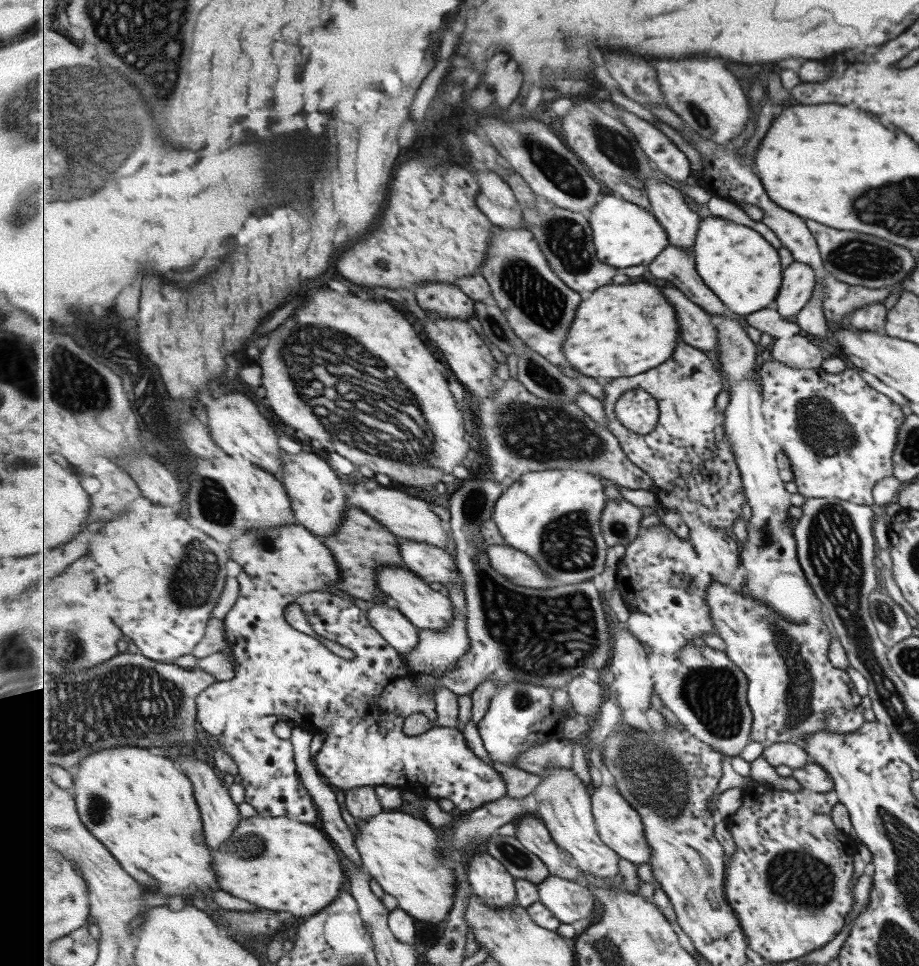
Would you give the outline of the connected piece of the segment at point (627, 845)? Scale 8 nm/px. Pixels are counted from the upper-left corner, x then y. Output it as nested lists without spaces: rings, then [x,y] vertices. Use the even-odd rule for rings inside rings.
[[[590,786],[592,798],[592,811],[599,836],[605,844],[612,848],[621,858],[625,858],[634,864],[651,864],[652,847],[648,843],[647,832],[641,815],[632,807],[632,804],[619,792],[615,793],[609,786]]]

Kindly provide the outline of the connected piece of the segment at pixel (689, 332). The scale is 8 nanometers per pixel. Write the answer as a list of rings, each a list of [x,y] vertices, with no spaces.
[[[671,284],[663,286],[663,293],[669,296],[669,300],[673,300],[673,306],[677,308],[677,320],[680,320],[683,342],[705,352],[716,350],[718,332],[711,314],[695,302],[691,302],[680,288]]]

